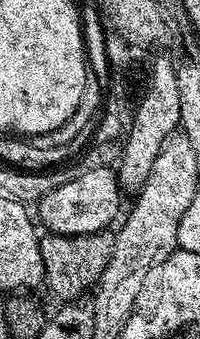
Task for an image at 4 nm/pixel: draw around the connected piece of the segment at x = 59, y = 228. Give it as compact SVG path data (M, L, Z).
M88 166L85 172L76 177L65 179L64 183L50 190L38 201L40 208L39 223L45 224L49 233L57 236L77 236L102 232L109 227L108 223L116 216L120 208L122 189L115 171L108 166Z

